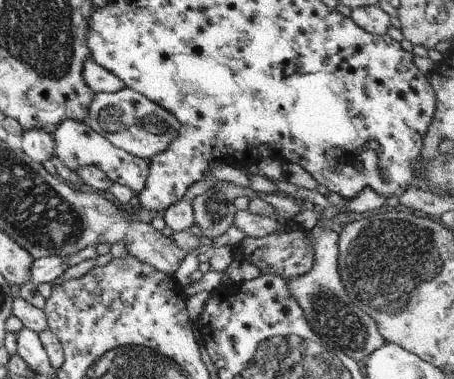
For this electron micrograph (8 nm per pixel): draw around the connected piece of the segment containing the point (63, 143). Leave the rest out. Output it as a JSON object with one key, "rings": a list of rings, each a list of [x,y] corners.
{"rings":[[[64,119],[53,133],[54,154],[70,171],[76,171],[78,167],[96,166],[109,177],[110,181],[126,185],[128,189],[137,194],[143,189],[147,178],[147,160],[132,157],[126,151],[114,147],[98,132],[92,131],[85,122]]]}

